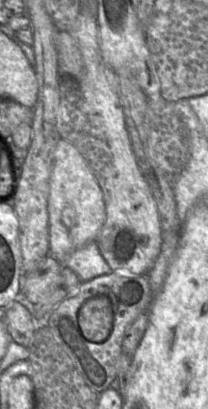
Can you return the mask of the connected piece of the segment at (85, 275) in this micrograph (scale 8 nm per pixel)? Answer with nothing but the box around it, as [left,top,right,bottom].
[61,241,113,282]

